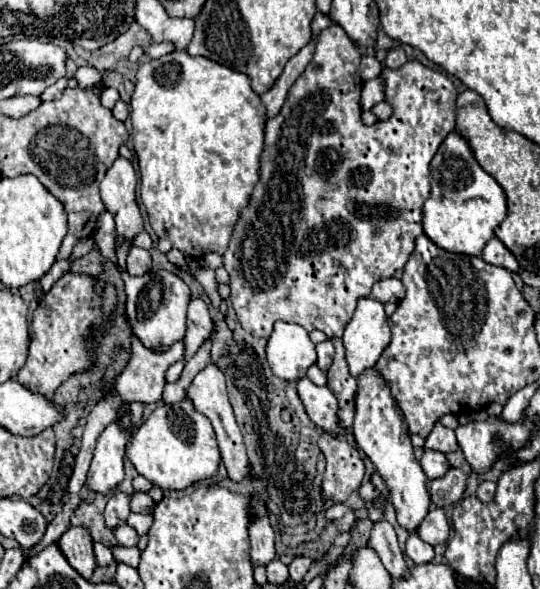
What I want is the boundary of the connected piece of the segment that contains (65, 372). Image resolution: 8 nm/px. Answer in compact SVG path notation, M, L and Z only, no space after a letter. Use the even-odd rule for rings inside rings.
M64 274L50 292L40 300L32 318L32 338L28 349L28 360L16 374L16 382L24 388L42 394L52 400L56 388L66 382L74 372L88 368L86 334L92 324L102 316L100 306L110 312L116 304L116 292L112 286L100 286L96 280L84 274Z

